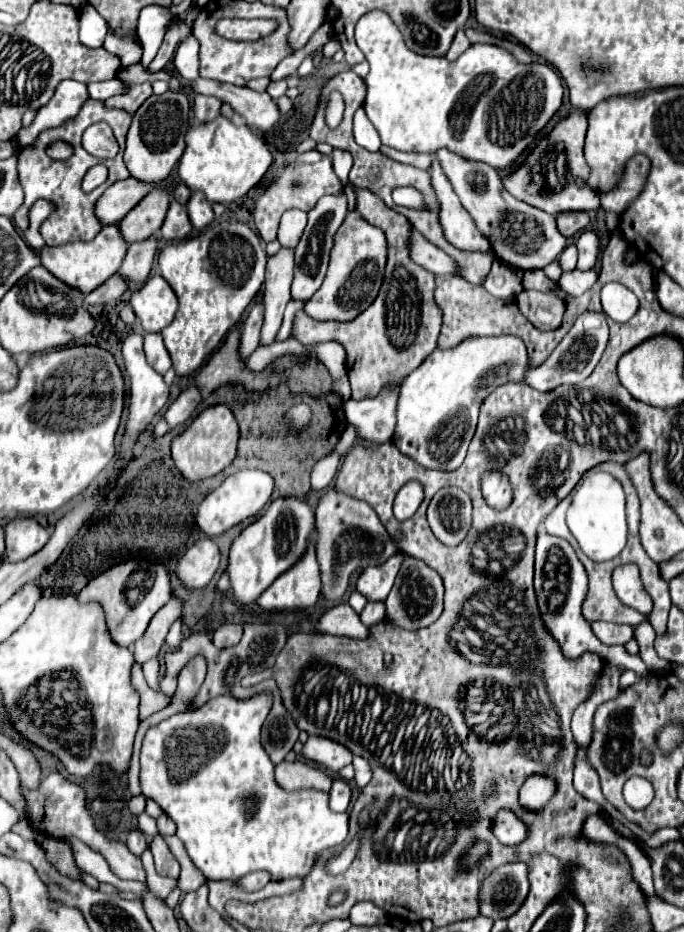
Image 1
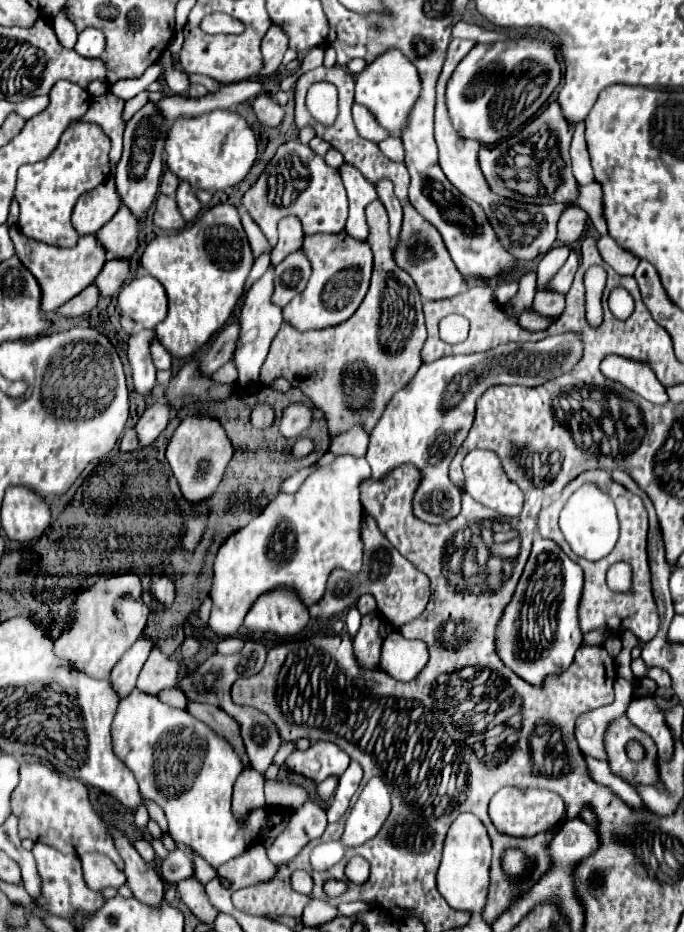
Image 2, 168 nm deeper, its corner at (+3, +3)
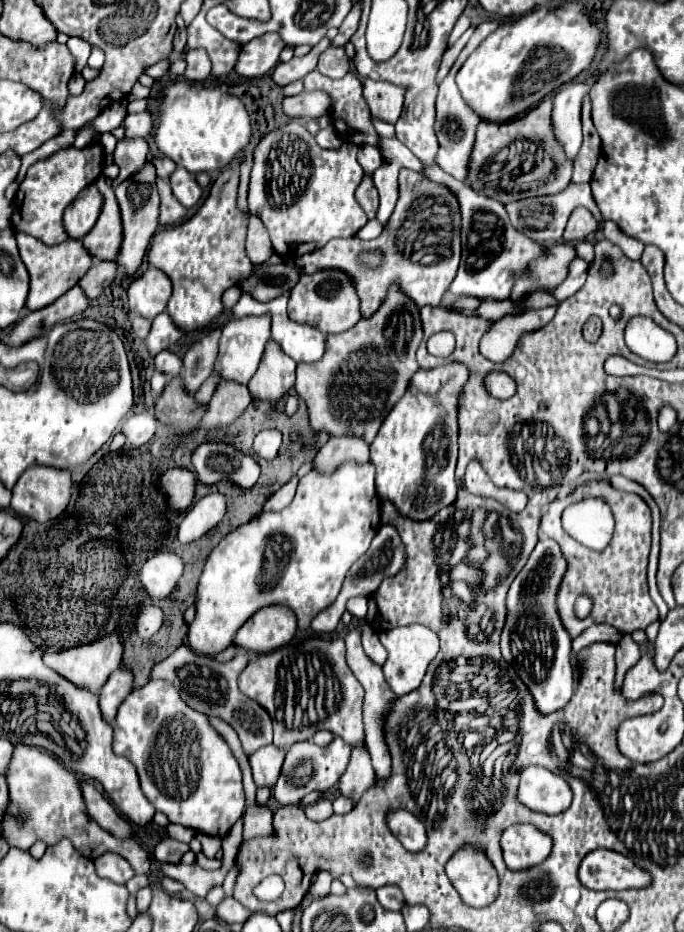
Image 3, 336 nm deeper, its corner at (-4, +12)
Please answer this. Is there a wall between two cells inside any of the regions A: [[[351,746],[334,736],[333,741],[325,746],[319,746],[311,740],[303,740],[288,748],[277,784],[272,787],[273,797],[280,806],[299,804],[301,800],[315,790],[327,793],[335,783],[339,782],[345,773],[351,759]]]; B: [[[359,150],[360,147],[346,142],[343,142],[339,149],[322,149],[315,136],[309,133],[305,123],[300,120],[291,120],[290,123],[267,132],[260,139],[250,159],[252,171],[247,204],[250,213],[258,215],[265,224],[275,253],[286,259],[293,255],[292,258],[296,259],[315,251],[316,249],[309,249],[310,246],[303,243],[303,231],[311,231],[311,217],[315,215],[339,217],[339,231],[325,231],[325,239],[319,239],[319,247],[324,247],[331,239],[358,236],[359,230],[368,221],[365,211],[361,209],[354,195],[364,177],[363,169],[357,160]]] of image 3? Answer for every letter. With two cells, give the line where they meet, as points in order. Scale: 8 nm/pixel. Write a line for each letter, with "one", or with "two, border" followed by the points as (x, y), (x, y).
A: one
B: one

